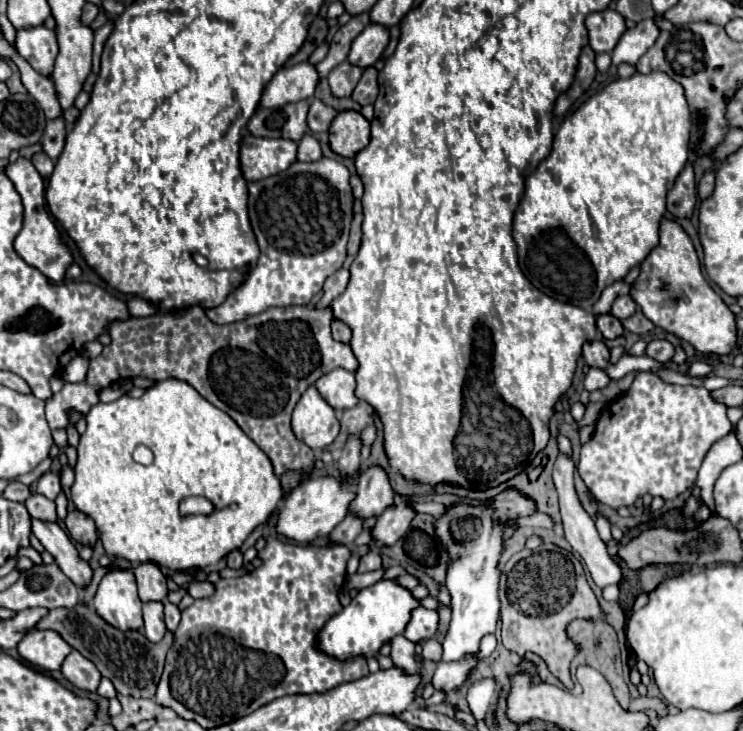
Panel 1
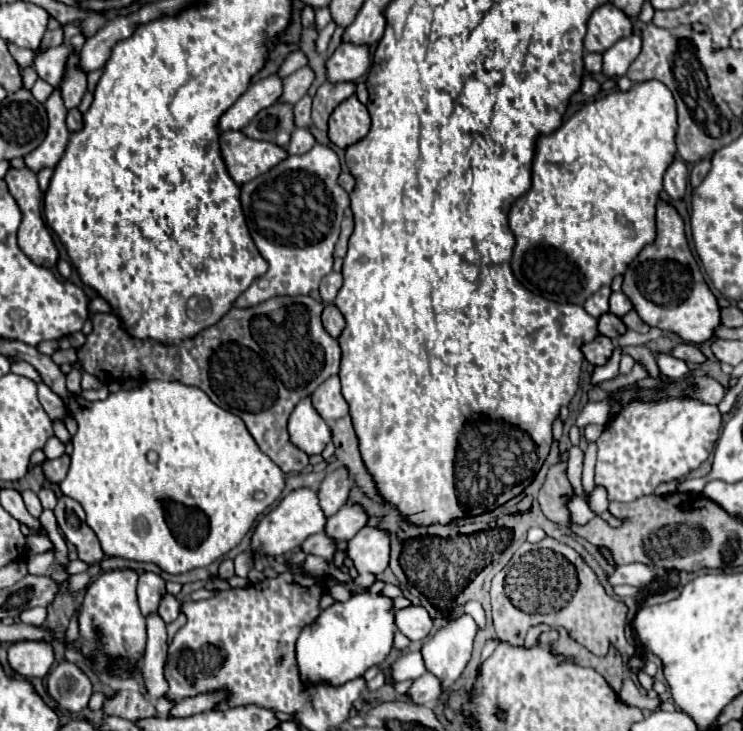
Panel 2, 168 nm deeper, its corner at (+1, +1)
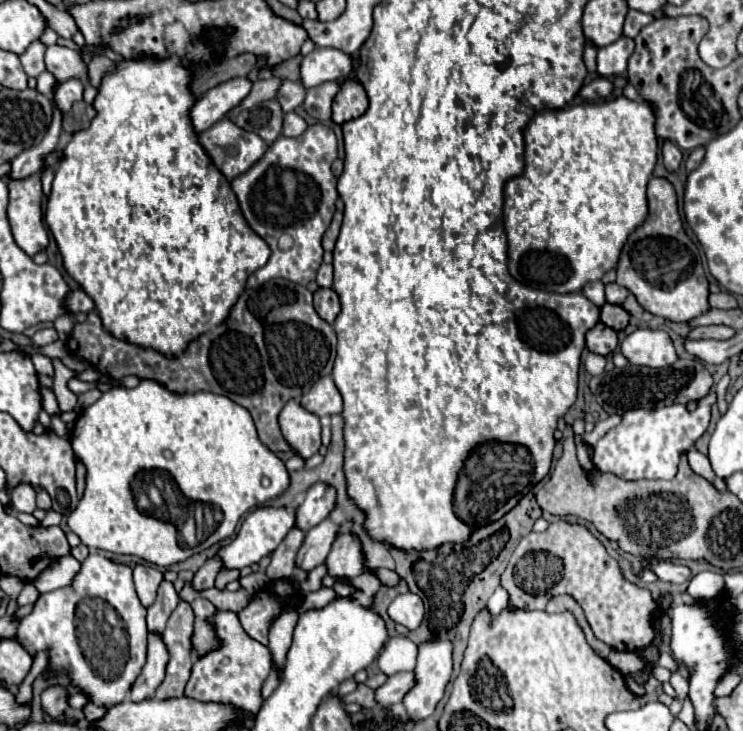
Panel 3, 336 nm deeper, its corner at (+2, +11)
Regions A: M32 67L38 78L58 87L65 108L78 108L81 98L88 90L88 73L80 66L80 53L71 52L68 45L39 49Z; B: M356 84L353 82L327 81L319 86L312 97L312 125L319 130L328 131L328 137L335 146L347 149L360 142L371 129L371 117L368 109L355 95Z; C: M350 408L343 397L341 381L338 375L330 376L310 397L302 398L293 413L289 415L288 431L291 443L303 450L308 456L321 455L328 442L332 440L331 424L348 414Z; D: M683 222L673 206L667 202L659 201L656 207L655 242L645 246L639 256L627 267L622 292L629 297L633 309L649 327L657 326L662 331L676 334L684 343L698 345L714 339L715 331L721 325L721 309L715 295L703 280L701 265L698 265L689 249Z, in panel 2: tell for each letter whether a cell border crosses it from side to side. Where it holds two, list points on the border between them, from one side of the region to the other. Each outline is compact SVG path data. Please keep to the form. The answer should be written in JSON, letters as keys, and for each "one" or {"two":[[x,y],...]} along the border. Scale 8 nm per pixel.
{"A":{"two":[[70,51],[66,58],[58,86]]},"B":{"two":[[354,95],[347,97],[331,113],[327,121],[328,130]]},"C":{"two":[[310,396],[314,409],[329,423]]},"D":"one"}

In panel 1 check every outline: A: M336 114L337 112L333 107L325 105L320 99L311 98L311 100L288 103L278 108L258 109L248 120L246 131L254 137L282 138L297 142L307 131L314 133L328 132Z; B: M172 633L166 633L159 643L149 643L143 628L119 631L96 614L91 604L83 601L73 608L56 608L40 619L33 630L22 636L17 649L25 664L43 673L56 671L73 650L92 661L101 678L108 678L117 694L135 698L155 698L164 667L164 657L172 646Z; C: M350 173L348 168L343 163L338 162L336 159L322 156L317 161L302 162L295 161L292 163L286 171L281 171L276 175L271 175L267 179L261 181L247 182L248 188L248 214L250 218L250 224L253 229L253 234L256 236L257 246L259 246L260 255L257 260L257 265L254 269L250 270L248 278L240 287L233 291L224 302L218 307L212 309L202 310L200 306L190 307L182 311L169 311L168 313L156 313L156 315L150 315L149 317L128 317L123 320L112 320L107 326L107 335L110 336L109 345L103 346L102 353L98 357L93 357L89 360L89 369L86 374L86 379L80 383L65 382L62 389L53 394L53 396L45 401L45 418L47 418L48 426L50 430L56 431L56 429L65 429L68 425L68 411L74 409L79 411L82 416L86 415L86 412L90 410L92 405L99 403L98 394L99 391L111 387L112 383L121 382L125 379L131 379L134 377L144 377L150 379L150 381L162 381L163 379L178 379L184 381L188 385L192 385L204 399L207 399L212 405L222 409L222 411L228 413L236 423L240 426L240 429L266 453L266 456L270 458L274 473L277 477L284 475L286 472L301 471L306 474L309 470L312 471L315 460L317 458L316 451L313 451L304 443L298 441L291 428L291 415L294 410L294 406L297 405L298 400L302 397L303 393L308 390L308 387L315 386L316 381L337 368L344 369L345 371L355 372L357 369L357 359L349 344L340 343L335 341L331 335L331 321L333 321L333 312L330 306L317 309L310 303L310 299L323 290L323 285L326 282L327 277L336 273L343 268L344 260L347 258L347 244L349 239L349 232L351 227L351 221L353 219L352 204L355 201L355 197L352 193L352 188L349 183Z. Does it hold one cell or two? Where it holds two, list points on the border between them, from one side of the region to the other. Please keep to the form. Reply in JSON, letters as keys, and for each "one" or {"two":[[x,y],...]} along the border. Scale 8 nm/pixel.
{"A":{"two":[[309,100],[305,117],[305,125],[308,130]]},"B":{"two":[[33,630],[53,630],[72,650]]},"C":{"two":[[310,305],[270,306],[258,314],[226,323],[214,322],[205,314],[205,310]]}}

